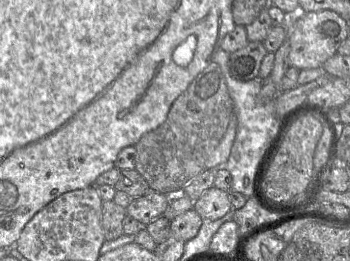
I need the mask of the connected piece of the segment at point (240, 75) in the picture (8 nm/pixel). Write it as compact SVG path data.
M249 41L247 45L229 56L231 75L239 81L249 81L259 76L261 62L268 51L263 42Z

